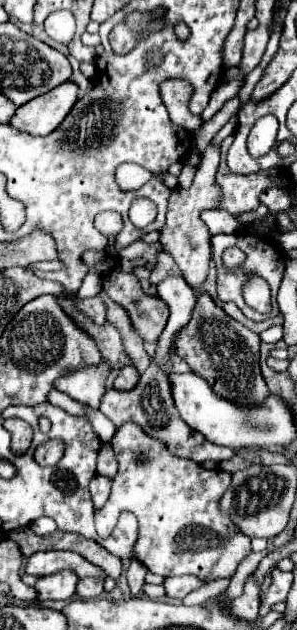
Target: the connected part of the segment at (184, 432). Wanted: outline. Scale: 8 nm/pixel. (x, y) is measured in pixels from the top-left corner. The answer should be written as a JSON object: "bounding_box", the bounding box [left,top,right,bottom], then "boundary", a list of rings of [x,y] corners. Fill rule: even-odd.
{"bounding_box":[100,365,234,463],"boundary":[[[150,365],[132,391],[106,391],[102,405],[100,405],[100,411],[116,427],[124,425],[128,421],[140,425],[148,435],[156,435],[156,439],[164,441],[174,455],[184,457],[184,459],[192,459],[196,463],[204,463],[204,461],[220,463],[220,461],[230,459],[234,455],[234,451],[230,447],[210,443],[204,435],[200,435],[198,431],[194,431],[192,427],[188,427],[180,419],[180,415],[172,403],[172,395],[168,391],[168,371],[162,369],[160,365]]]}

